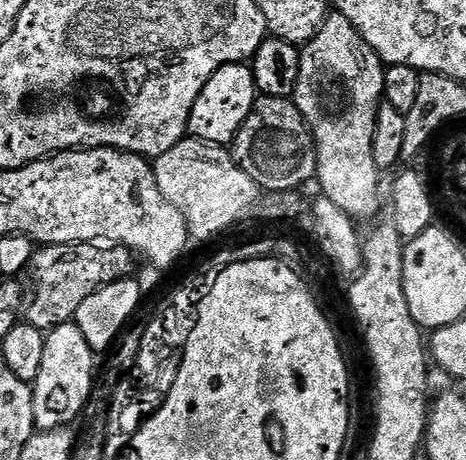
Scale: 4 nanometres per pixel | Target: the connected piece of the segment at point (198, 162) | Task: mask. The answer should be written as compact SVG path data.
M184 138L170 150L153 160L155 178L159 190L168 202L174 204L186 221L187 231L193 240L206 241L232 226L243 214L246 215L260 196L260 188L251 177L236 165L231 152L223 146L210 145L196 138Z

